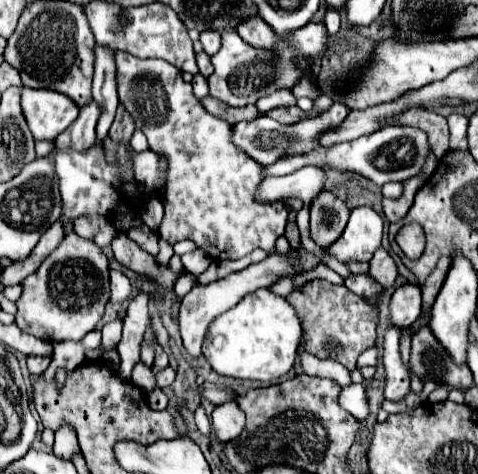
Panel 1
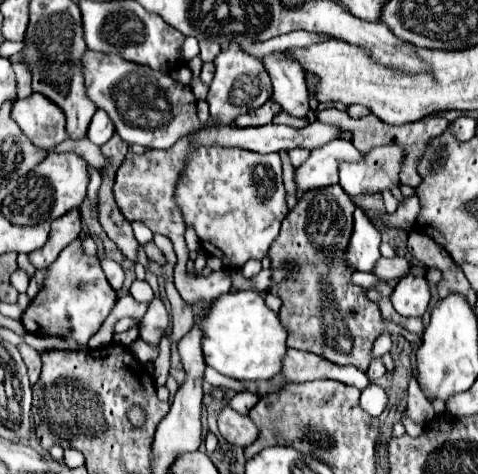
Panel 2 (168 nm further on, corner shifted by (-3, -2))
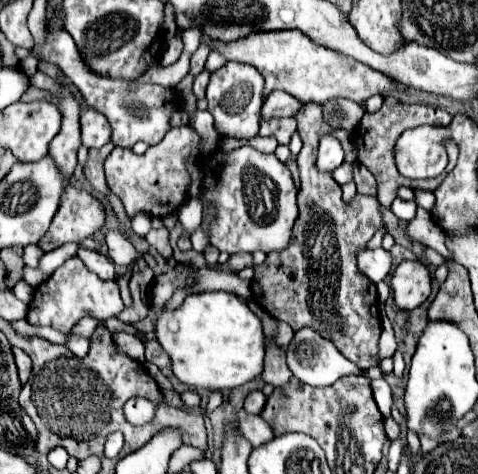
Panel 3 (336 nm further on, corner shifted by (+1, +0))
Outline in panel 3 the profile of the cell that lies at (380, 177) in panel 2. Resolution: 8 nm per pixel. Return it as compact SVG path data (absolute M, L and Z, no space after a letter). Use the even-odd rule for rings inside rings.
M343 162L339 168L335 168L331 173L332 177L339 182L339 184L347 184L353 180L353 168L351 164Z

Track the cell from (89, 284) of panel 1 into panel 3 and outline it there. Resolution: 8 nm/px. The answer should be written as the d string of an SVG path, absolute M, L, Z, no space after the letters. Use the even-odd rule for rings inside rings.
M79 258L67 260L59 266L41 286L35 288L33 302L29 306L27 322L33 326L51 326L59 332L69 332L79 318L93 314L97 320L107 320L123 310L123 300L119 296L117 280L101 280L97 274L89 272Z

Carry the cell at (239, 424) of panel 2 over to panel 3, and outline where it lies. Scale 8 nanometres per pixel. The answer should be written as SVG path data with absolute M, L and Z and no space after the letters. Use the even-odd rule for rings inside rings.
M245 410L239 412L239 430L253 444L253 448L257 448L257 446L261 446L261 444L265 444L265 442L275 438L273 428L261 416L247 414Z

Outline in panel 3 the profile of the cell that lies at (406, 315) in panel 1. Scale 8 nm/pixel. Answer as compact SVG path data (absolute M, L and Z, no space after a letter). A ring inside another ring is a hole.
M405 260L397 266L391 278L395 304L401 310L415 310L431 294L431 270L421 260Z

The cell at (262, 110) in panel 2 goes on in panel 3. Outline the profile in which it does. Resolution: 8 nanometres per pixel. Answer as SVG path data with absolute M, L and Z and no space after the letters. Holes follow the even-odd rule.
M275 90L271 92L261 108L261 118L281 118L281 116L295 116L303 104L287 92Z

